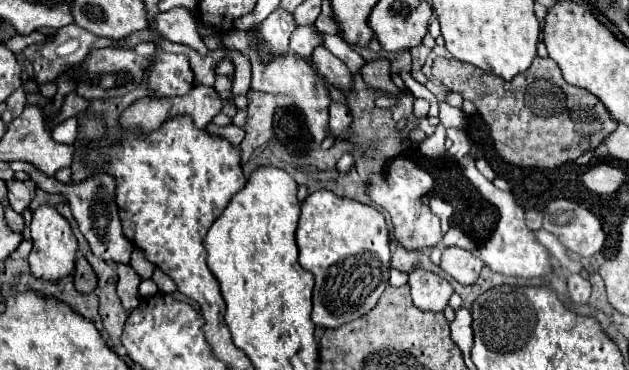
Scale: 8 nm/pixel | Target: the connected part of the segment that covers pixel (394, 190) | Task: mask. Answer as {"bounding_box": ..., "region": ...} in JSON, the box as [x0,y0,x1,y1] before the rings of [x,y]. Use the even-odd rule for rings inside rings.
{"bounding_box":[366,156,442,250],"region":[[[398,156],[390,162],[388,174],[372,174],[368,178],[368,190],[366,194],[372,198],[374,204],[382,206],[390,212],[392,224],[394,224],[394,236],[396,240],[408,248],[408,250],[420,250],[420,248],[432,248],[442,242],[442,230],[440,230],[440,218],[432,214],[432,210],[422,202],[422,198],[434,188],[434,178],[430,172],[426,172],[420,164],[406,156]]]}

